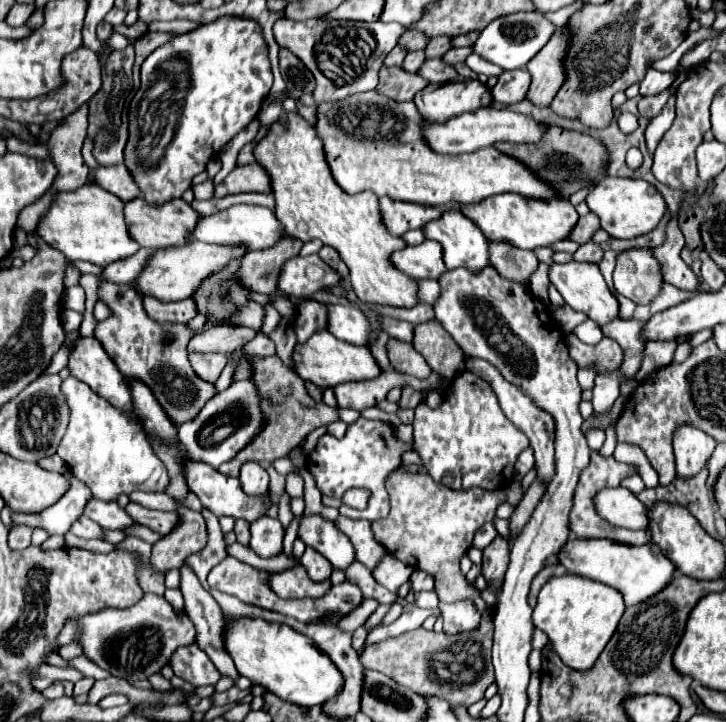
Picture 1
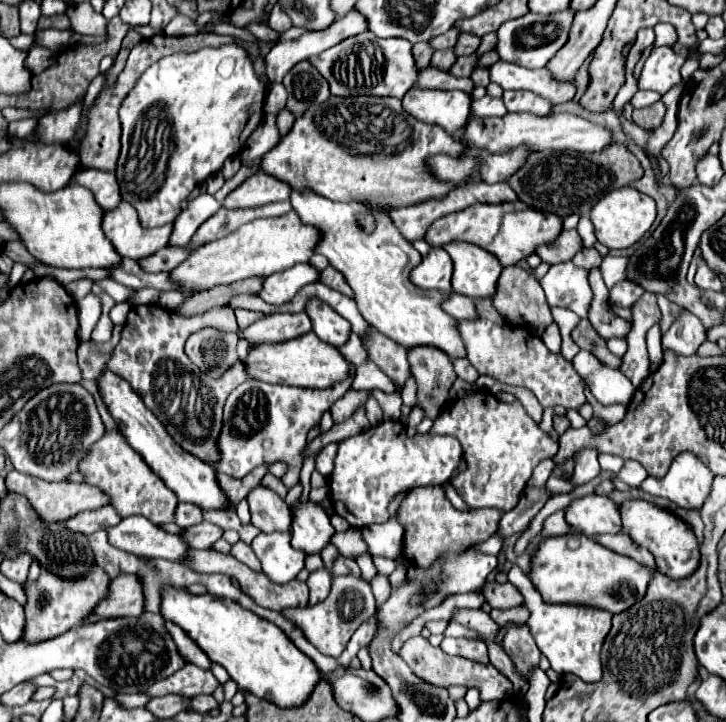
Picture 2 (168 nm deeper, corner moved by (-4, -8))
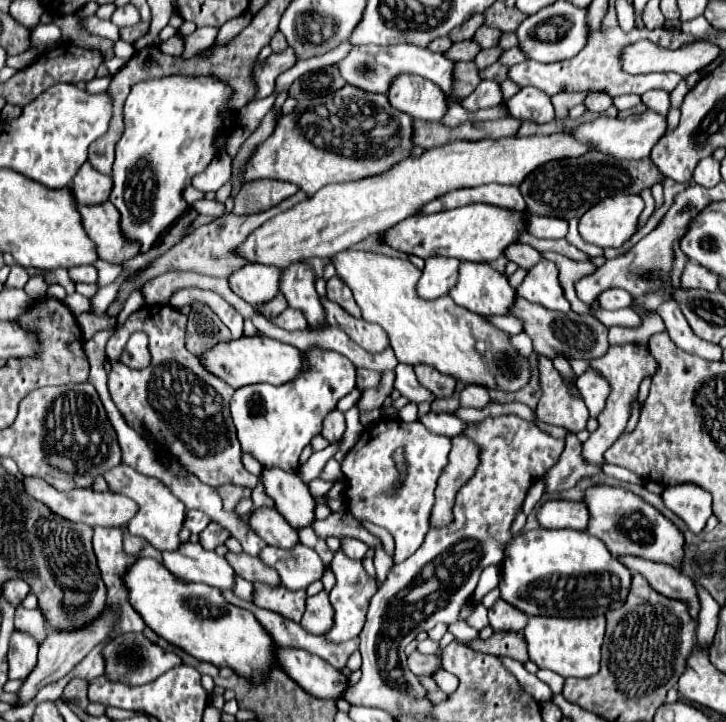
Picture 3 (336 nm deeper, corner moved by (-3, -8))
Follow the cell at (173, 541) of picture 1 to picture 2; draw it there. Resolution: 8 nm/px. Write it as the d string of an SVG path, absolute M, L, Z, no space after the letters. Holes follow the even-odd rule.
M122 574L112 580L108 586L108 598L96 606L96 614L88 622L98 622L100 618L118 618L118 616L136 616L144 612L144 598L140 580L130 574Z

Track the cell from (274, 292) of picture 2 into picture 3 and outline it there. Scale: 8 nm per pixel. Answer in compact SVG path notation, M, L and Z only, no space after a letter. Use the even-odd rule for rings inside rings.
M245 264L229 278L231 290L253 306L267 304L281 292L283 270L265 264Z

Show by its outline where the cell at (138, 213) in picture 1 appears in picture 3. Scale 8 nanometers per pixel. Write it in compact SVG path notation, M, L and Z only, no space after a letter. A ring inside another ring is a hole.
M103 202L99 206L79 206L79 212L83 218L83 228L97 244L99 258L123 264L139 254L139 242L123 234L119 210L111 202Z

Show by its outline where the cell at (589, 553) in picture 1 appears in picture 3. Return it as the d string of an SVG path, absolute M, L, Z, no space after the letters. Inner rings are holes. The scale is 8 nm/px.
M531 530L519 534L505 550L503 560L503 578L499 582L501 598L517 606L521 612L529 616L597 616L607 614L609 610L621 608L629 590L631 590L631 572L625 564L621 564L599 538L589 532L579 530Z

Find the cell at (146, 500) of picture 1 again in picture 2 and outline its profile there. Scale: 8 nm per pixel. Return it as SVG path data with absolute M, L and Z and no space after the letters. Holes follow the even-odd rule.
M178 504L176 508L176 524L180 528L188 528L194 524L200 524L202 518L202 510L196 504Z

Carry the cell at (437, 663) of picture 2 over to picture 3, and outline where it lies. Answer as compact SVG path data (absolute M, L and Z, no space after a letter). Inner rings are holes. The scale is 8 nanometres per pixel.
M415 650L409 656L409 668L419 676L435 676L439 670L443 670L443 662L435 654L421 654Z

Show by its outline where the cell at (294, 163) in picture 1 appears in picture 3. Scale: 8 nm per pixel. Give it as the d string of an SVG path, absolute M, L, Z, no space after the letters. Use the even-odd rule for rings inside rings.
M345 250L345 252L335 254L331 258L331 262L337 270L337 276L351 288L351 292L357 300L357 306L361 308L363 320L379 324L387 332L387 336L391 340L391 348L399 362L407 362L411 366L429 364L429 366L435 366L439 372L459 378L467 384L481 384L487 388L519 390L527 384L529 364L525 358L517 356L517 352L511 348L511 344L507 340L509 334L497 330L495 326L491 326L489 322L479 318L479 314L471 314L463 306L455 304L449 296L439 296L435 300L423 300L415 290L421 270L417 266L413 266L411 262L393 258L393 256L385 256L385 254L377 254L377 252L367 252L367 250Z

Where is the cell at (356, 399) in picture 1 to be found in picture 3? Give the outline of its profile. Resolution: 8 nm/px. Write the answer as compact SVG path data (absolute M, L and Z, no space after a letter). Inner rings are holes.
M335 408L335 410L331 410L331 414L327 414L321 434L333 444L343 436L343 432L345 432L345 414Z

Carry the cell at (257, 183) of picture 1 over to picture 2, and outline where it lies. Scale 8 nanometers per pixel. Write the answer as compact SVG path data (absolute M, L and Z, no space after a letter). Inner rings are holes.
M256 172L250 178L246 178L234 192L230 192L222 206L232 210L256 208L256 206L288 200L290 194L292 194L292 188L286 182L280 182L278 178L270 178L268 174Z

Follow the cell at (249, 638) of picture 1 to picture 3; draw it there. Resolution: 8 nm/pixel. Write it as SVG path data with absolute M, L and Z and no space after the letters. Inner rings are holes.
M137 558L127 572L129 600L145 624L193 658L215 664L217 668L227 666L251 684L263 684L275 668L281 668L275 640L249 610L229 604L217 588L185 582L153 558Z

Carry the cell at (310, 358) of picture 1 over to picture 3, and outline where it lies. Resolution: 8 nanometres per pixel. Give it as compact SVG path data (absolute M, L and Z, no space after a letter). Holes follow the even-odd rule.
M261 334L251 338L243 336L239 340L221 342L221 346L215 346L211 354L209 352L203 354L201 362L207 366L207 370L211 370L215 376L229 382L233 388L259 384L259 382L269 382L273 386L279 386L303 374L303 350Z

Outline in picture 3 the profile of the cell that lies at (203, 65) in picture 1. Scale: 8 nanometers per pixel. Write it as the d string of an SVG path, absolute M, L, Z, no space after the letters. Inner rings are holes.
M169 74L163 78L149 78L131 88L125 106L123 122L125 130L121 140L115 146L115 164L113 164L113 192L111 202L121 212L121 230L133 240L141 242L141 252L147 252L179 216L189 208L183 190L191 184L195 174L201 174L209 162L225 148L227 138L237 126L237 112L229 108L233 88L209 76L183 76Z

